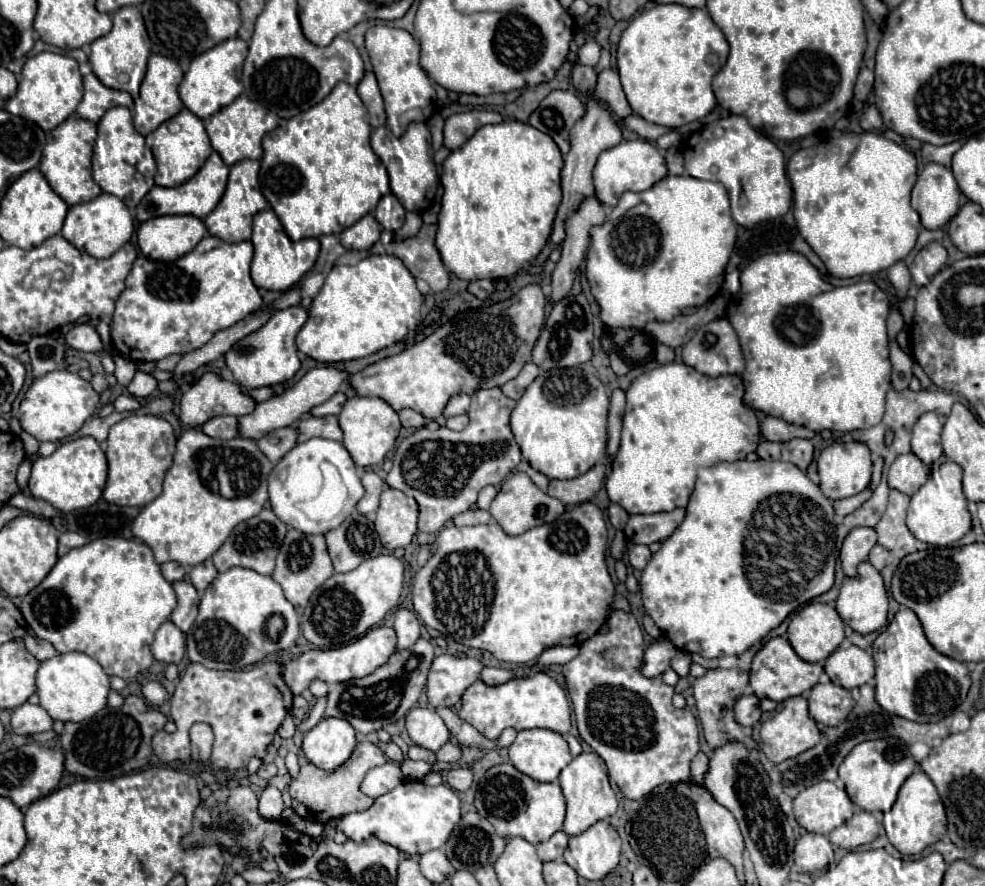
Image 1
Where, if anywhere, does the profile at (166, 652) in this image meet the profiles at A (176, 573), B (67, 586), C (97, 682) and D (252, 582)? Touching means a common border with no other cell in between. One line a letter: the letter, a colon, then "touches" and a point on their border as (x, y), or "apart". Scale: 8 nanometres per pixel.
A: apart
B: touches (153, 638)
C: apart
D: touches (185, 645)

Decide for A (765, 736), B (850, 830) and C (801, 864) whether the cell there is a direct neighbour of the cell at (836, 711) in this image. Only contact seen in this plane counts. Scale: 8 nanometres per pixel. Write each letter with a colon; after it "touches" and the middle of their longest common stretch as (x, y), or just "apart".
A: touches (809, 712)
B: apart
C: apart

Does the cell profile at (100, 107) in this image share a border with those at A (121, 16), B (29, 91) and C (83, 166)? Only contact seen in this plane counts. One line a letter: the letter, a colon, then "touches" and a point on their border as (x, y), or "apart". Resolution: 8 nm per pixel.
A: touches (110, 87)
B: touches (82, 94)
C: touches (85, 119)

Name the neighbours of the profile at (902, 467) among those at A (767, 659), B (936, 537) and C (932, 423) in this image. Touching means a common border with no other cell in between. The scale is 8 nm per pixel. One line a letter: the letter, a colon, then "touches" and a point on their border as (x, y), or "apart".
A: apart
B: touches (922, 485)
C: touches (919, 459)

